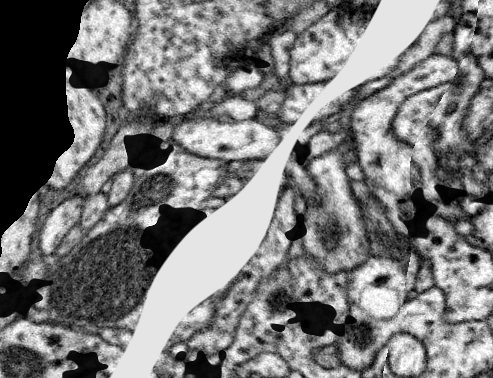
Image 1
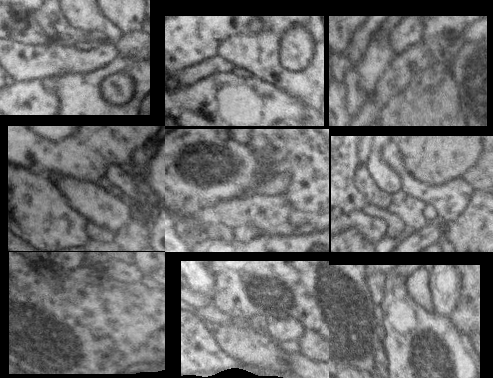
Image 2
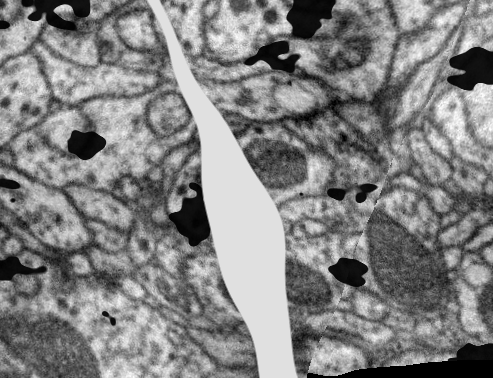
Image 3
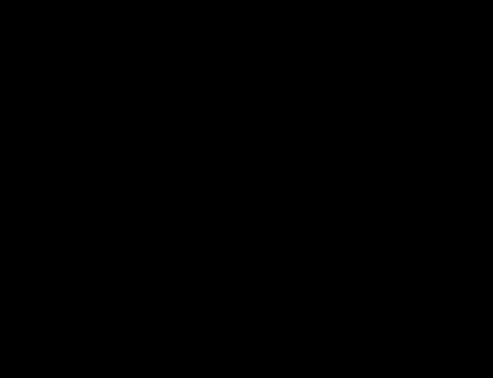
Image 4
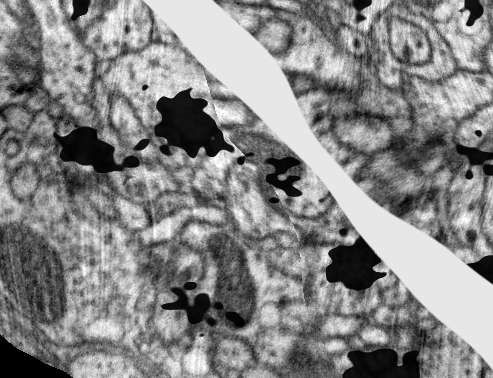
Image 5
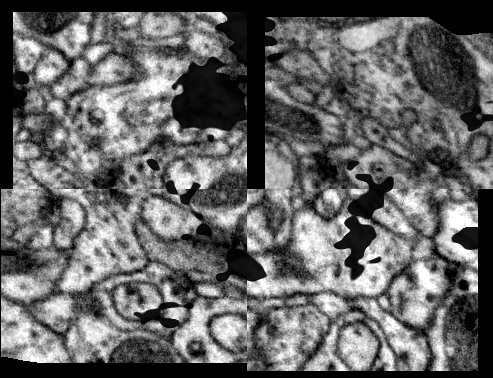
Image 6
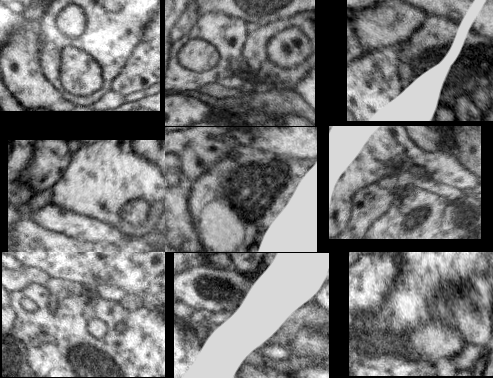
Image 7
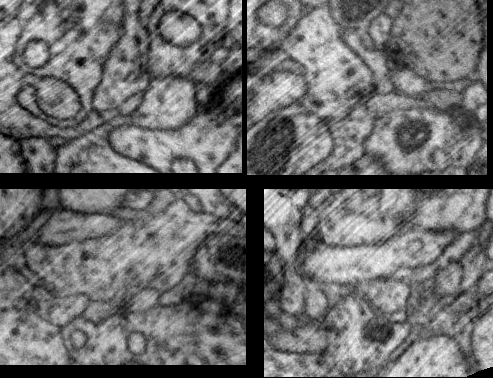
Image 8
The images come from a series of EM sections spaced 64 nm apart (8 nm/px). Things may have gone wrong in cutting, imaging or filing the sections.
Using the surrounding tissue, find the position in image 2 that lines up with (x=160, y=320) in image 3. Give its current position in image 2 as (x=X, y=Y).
(x=160, y=299)

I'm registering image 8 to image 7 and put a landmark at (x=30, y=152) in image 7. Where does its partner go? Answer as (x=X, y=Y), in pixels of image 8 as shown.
(x=8, y=155)

